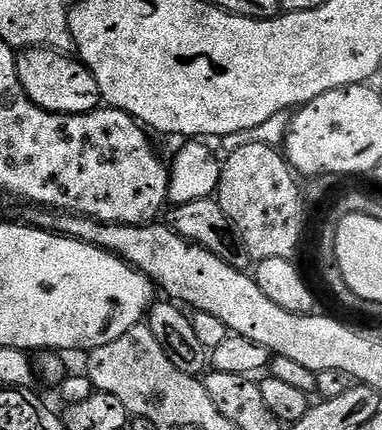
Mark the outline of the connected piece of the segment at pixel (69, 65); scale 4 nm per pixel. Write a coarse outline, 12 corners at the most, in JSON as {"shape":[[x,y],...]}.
{"shape":[[73,55],[17,57],[28,98],[45,112],[90,112],[102,95]]}

